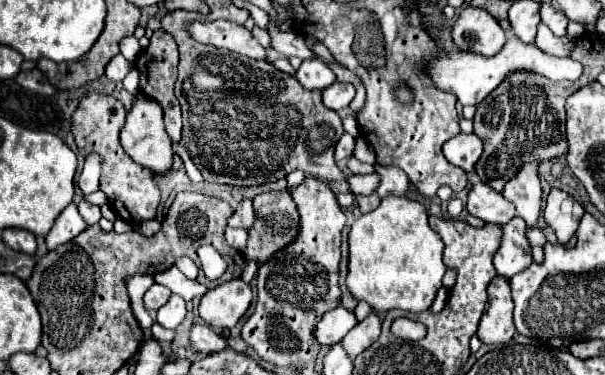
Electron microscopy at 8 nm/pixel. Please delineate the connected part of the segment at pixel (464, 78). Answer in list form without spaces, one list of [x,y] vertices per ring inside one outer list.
[[[509,37],[503,51],[493,57],[483,57],[483,55],[469,53],[469,51],[467,53],[447,53],[447,57],[439,57],[427,65],[427,71],[433,77],[435,85],[441,89],[453,91],[461,105],[481,103],[505,79],[505,75],[509,75],[511,71],[517,71],[517,69],[541,73],[541,75],[549,77],[551,81],[577,81],[583,71],[579,61],[573,61],[569,57],[561,59],[561,57],[547,55],[535,45],[521,43],[517,37]]]

